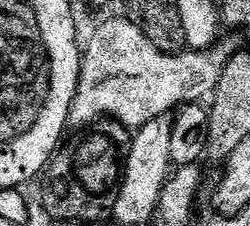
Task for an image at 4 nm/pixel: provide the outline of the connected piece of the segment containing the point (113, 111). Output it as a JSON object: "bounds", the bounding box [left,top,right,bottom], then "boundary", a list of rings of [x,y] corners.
{"bounds":[70,19,233,130],"boundary":[[[122,19],[105,21],[85,44],[78,90],[70,106],[70,127],[81,130],[108,118],[129,130],[138,130],[147,122],[168,115],[170,108],[206,101],[233,53],[232,46],[219,42],[203,51],[168,54],[157,50],[134,20]]]}

